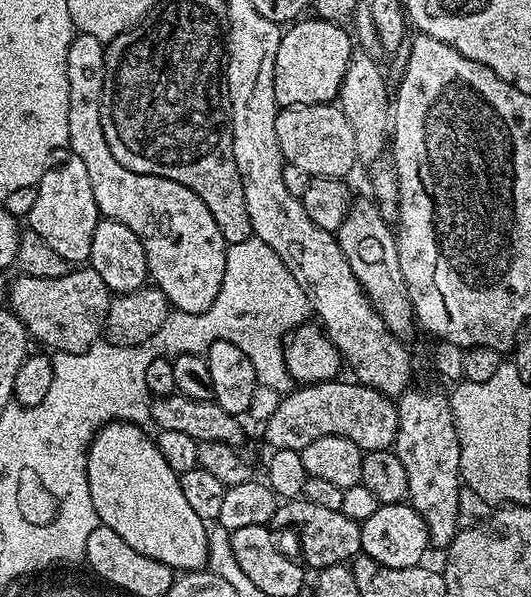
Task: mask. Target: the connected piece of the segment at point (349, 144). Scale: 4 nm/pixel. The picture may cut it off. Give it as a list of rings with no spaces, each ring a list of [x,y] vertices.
[[[287,106],[279,109],[276,116],[276,140],[280,140],[282,156],[286,162],[304,168],[315,178],[347,177],[353,166],[356,166],[356,136],[352,136],[352,124],[344,116],[341,106]]]

